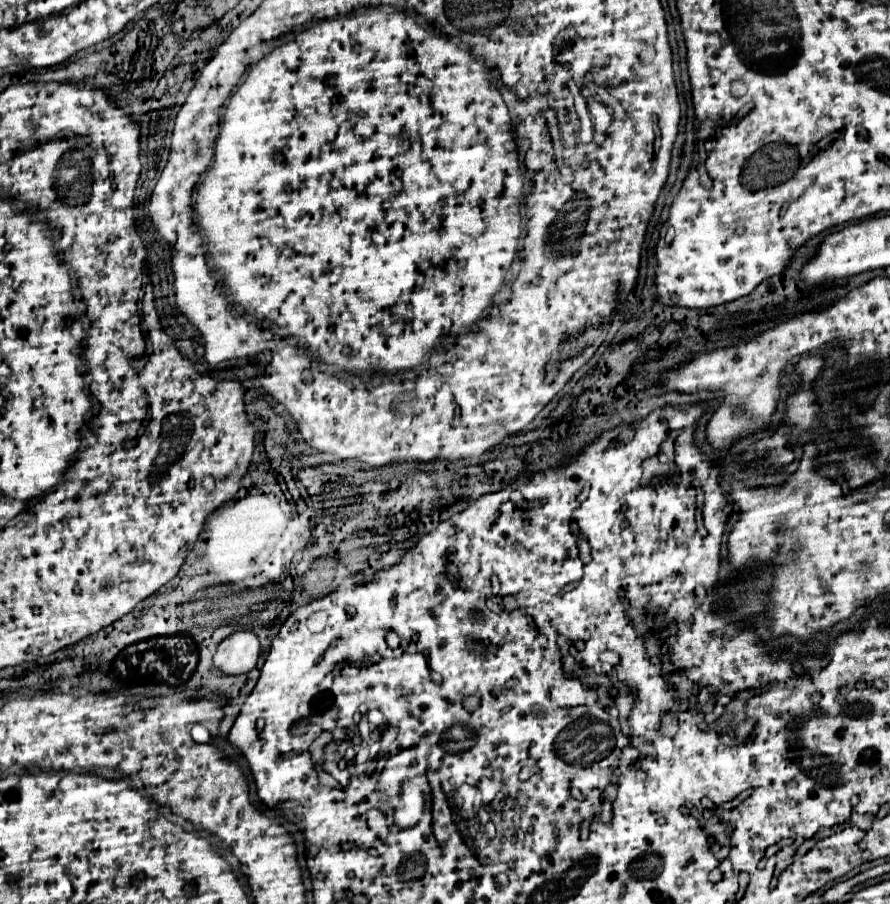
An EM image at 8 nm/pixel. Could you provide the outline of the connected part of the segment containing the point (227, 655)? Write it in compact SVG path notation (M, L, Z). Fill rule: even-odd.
M236 630L228 638L224 638L216 650L214 666L224 674L240 676L248 674L260 656L258 636L250 630Z

